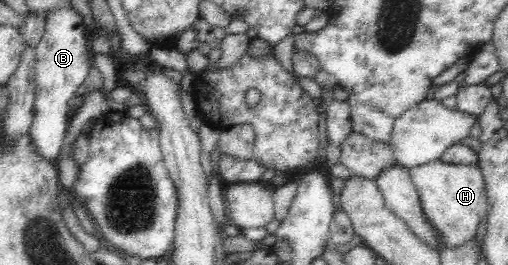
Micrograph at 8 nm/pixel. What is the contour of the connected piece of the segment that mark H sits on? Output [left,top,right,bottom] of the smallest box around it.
[409,159,489,248]

